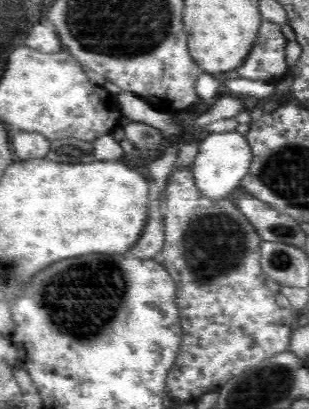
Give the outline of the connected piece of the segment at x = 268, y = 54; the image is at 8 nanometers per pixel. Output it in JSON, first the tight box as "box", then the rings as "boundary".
{"box":[236,20,290,81],"boundary":[[[263,20],[258,39],[248,57],[236,69],[239,77],[252,81],[277,81],[285,77],[290,68],[286,64],[288,39],[277,23]]]}

